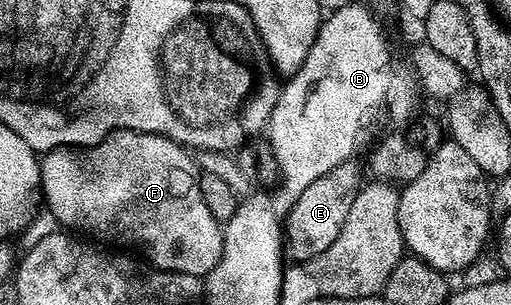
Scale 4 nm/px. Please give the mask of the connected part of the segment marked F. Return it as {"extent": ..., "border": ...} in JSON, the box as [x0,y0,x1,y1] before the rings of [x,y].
{"extent":[40,131,223,277],"border":[[[114,131],[94,147],[50,151],[40,160],[40,165],[44,206],[49,206],[50,213],[65,226],[62,228],[86,236],[98,235],[101,239],[126,239],[142,251],[140,254],[152,266],[162,271],[205,277],[219,261],[223,227],[211,217],[211,209],[203,202],[196,158],[166,135]]]}

